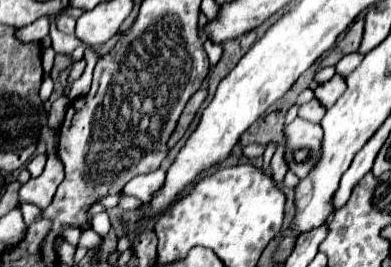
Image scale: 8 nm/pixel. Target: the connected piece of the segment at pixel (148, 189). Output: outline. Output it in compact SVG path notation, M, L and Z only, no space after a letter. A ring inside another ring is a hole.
M159 168L159 170L147 172L147 174L135 176L131 182L125 184L123 192L129 194L129 196L139 198L141 202L151 202L153 194L155 194L163 184L165 184L165 172L163 172L163 168Z

